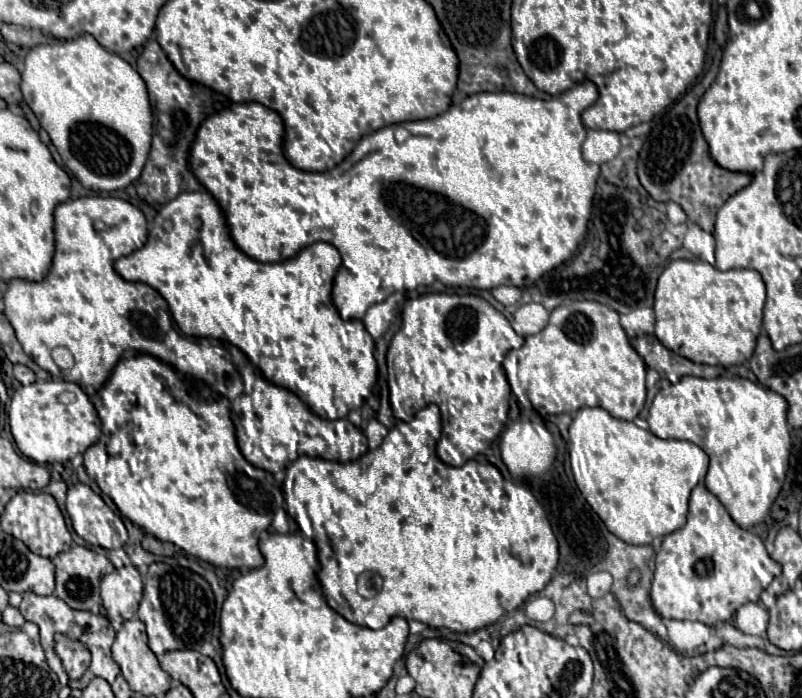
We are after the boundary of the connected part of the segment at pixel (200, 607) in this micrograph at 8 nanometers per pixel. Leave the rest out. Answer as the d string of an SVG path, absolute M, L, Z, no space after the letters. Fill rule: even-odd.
M152 563L144 577L144 597L138 619L146 625L148 647L162 655L176 649L200 649L204 641L218 635L220 611L214 603L212 589L206 579L190 569L174 569L168 563Z

